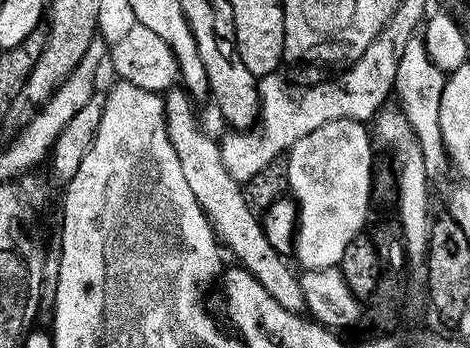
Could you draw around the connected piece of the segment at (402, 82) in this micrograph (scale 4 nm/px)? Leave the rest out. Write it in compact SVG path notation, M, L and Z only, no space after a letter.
M425 37L410 38L398 61L394 89L396 98L398 96L402 101L400 109L414 129L414 137L418 139L424 156L426 172L431 179L440 177L445 170L448 170L444 136L440 132L440 96L444 92L445 83L446 74L440 68L436 68L436 64L432 64L432 60L428 56Z

